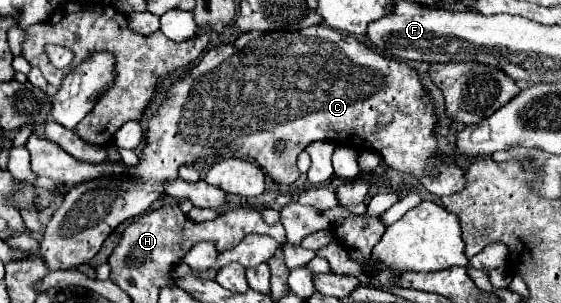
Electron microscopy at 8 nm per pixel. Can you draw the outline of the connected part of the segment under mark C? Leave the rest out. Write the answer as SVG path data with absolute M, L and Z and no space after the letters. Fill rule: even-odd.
M324 24L300 32L246 32L236 42L208 50L204 60L184 74L182 80L172 84L166 104L150 120L150 130L146 134L148 144L140 156L140 164L130 168L132 180L114 182L112 178L98 178L70 188L46 226L40 254L46 260L48 270L68 270L90 262L118 224L144 214L148 206L162 196L162 184L178 178L178 168L182 164L192 164L198 158L210 156L210 150L218 154L240 152L240 156L256 160L274 182L292 184L300 178L300 170L296 168L298 154L312 142L330 140L348 144L360 152L378 152L386 166L410 174L430 194L456 194L466 186L466 172L438 148L434 136L438 114L432 98L424 92L426 88L412 66L384 58L354 36L344 36ZM278 142L284 144L284 150L280 152L276 152Z

